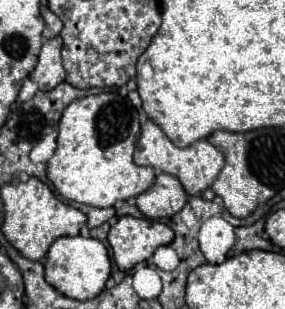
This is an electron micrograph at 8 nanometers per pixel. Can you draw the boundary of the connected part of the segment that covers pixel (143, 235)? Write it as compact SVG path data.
M122 216L108 232L114 260L124 272L130 272L138 262L148 260L158 246L170 244L172 240L174 232L166 224L134 216Z

